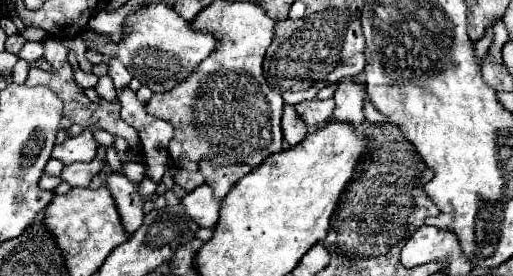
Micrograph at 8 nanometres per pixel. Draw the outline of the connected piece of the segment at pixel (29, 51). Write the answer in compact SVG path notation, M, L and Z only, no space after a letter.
M27 41L23 45L23 49L19 51L19 59L25 59L29 63L37 61L43 57L43 43L33 43L33 41Z

